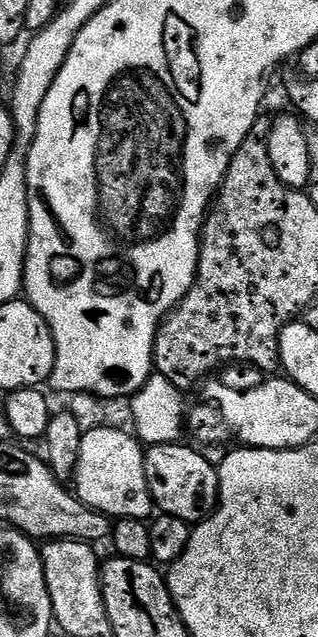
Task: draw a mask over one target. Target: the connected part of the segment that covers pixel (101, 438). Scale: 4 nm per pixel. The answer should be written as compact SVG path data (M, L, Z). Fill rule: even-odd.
M106 424L94 430L84 431L81 435L77 471L73 473L71 482L72 485L77 485L75 493L78 500L92 510L107 514L113 520L145 520L155 510L153 497L147 488L145 450L142 443L128 429L126 430L116 430L112 424Z

